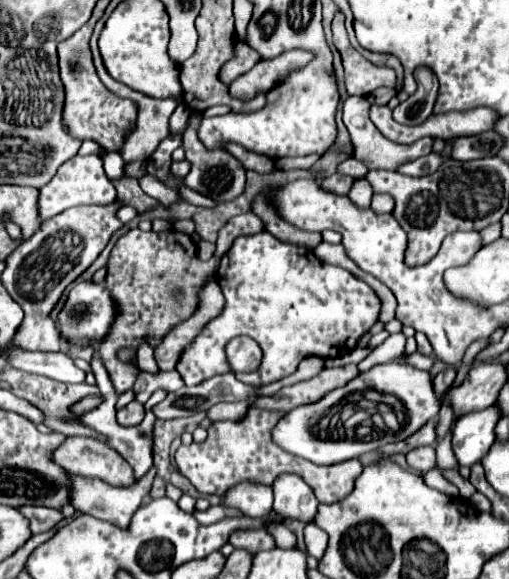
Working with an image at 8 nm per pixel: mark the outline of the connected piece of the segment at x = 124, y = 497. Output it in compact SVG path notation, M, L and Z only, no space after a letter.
M155 467L137 483L129 485L129 487L113 487L101 479L89 479L89 477L77 477L73 473L69 473L69 503L77 509L77 511L83 511L87 515L93 515L97 519L103 519L103 521L109 521L117 527L127 527L133 513L137 511L137 507L143 503L143 497L149 493L151 489L151 483L153 483L153 477L155 477Z

